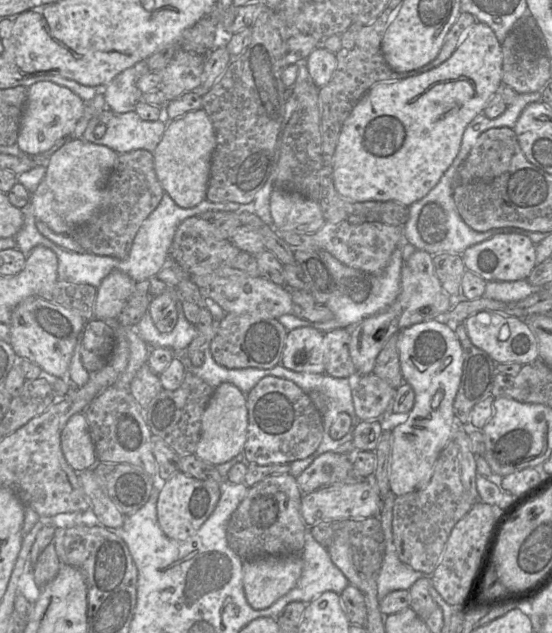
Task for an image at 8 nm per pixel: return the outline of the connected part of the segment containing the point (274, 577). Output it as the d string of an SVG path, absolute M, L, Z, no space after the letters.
M301 555L263 556L245 560L243 589L255 610L270 607L297 584L303 569Z

